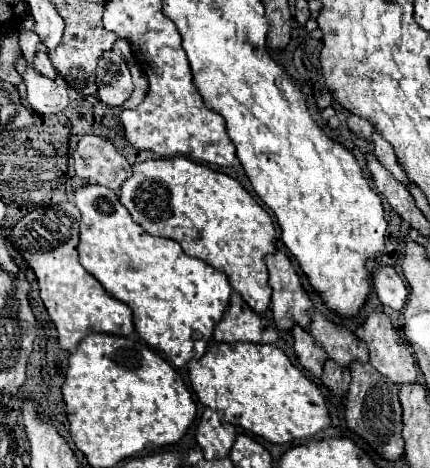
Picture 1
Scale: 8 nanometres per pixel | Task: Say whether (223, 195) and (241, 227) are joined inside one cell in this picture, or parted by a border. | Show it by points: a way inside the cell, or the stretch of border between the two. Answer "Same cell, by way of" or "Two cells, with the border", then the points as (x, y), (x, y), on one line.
Same cell, by way of (234, 223)

